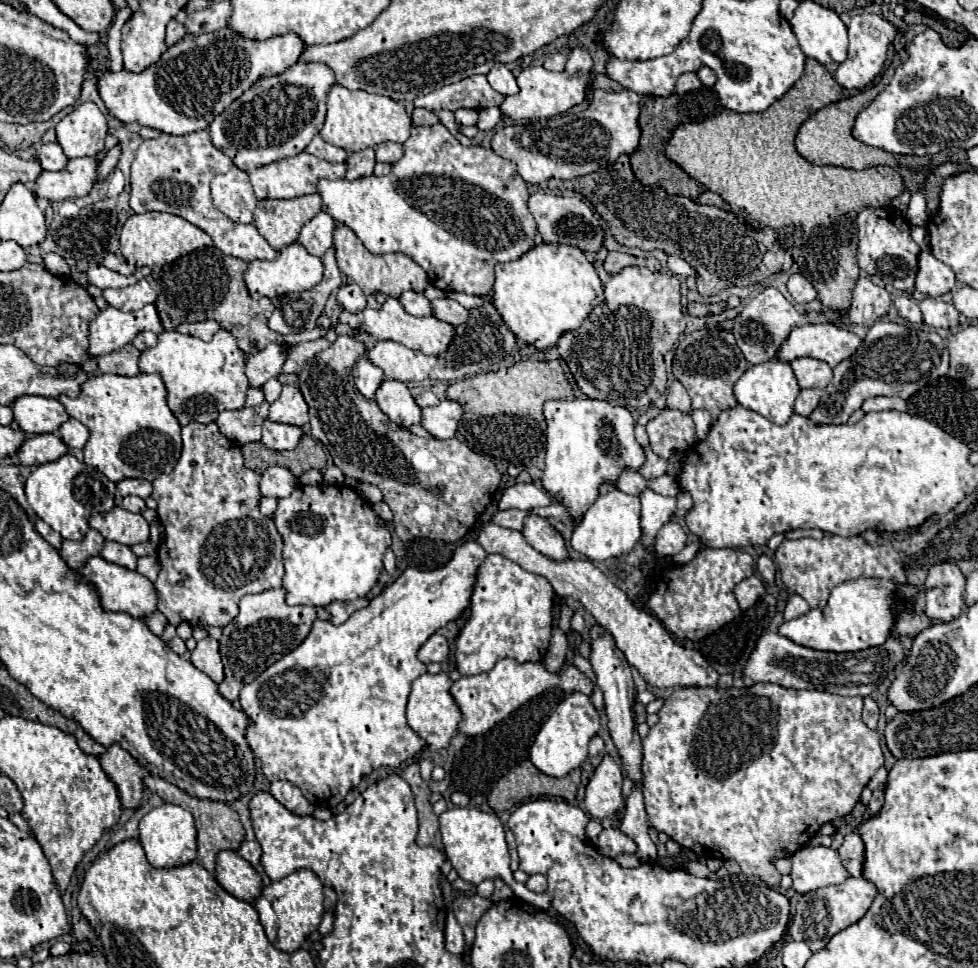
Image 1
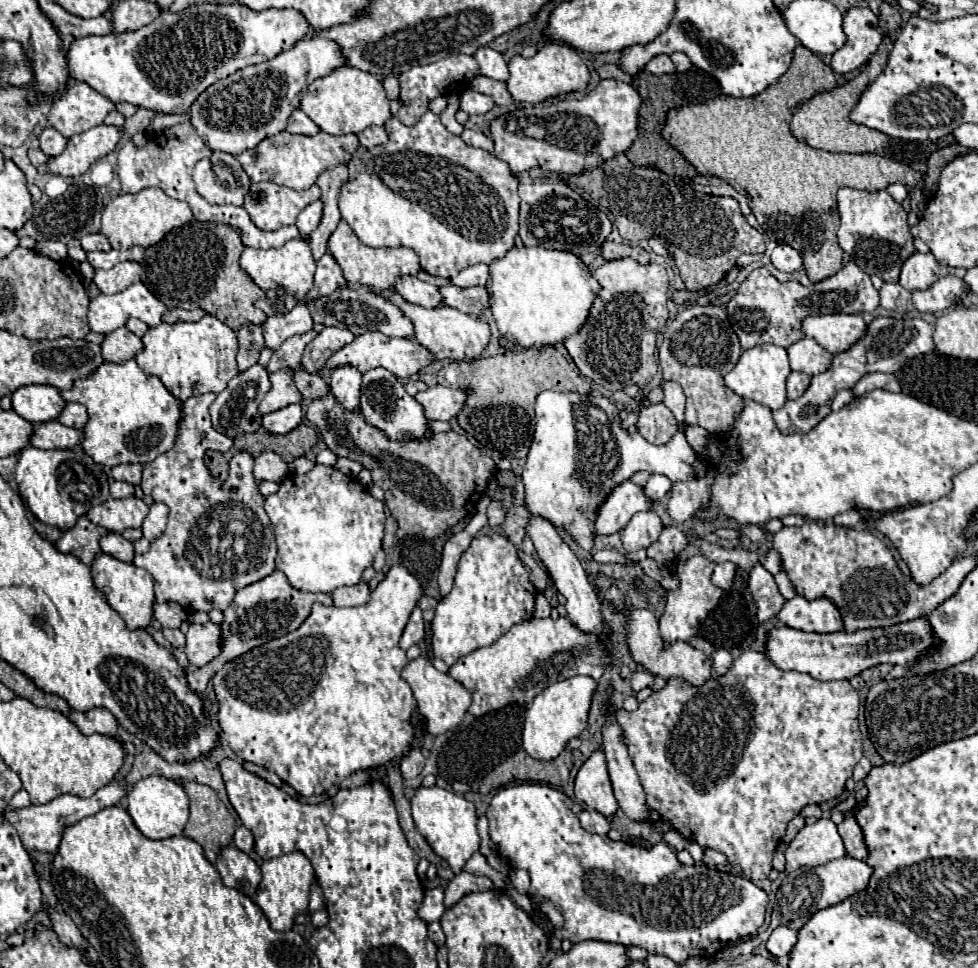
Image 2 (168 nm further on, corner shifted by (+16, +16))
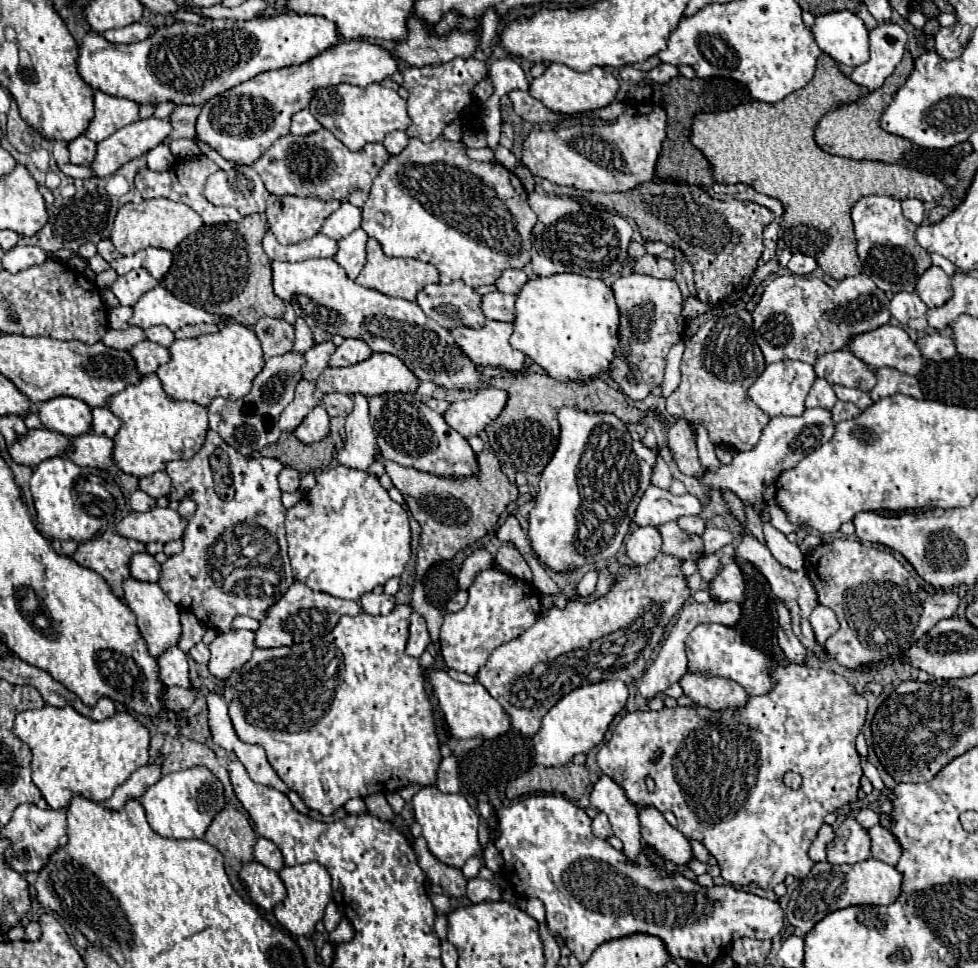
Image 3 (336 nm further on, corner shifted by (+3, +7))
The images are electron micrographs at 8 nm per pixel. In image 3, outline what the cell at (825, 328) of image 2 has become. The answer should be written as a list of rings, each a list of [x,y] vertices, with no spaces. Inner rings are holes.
[[[883,325],[875,331],[853,337],[849,341],[849,351],[873,369],[895,367],[901,373],[917,375],[925,365],[917,341],[911,341],[903,327],[893,325]]]

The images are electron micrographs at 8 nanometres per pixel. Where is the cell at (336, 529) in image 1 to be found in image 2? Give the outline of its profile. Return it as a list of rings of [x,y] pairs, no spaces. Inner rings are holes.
[[[316,464],[302,476],[284,478],[276,494],[266,496],[264,510],[274,526],[278,554],[276,568],[286,574],[292,588],[302,592],[332,592],[340,586],[358,584],[364,568],[372,566],[374,554],[382,546],[384,538],[384,504],[376,500],[366,486],[360,486],[354,478],[342,474],[332,466]]]

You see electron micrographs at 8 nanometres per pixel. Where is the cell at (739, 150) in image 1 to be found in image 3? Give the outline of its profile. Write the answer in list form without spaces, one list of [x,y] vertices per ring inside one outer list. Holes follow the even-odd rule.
[[[823,53],[817,59],[815,77],[803,89],[787,95],[783,101],[775,105],[763,101],[751,101],[723,113],[701,113],[693,119],[691,143],[699,151],[703,151],[703,155],[713,165],[715,181],[727,185],[745,183],[759,193],[777,197],[785,205],[785,215],[781,223],[781,239],[785,241],[785,245],[793,251],[801,251],[805,255],[815,257],[819,267],[823,267],[823,271],[829,273],[833,279],[845,279],[861,273],[861,263],[857,257],[857,241],[851,223],[851,209],[861,197],[889,195],[901,201],[909,197],[915,197],[919,201],[939,201],[947,189],[937,177],[903,165],[891,165],[881,161],[853,161],[823,151],[813,137],[815,125],[827,111],[839,105],[853,103],[857,99],[859,99],[859,85],[855,85],[849,77],[845,77],[839,71],[837,63]]]

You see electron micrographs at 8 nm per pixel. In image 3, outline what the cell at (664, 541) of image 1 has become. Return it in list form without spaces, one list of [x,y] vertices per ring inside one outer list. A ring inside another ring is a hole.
[[[635,527],[625,543],[625,549],[627,557],[635,565],[647,565],[661,551],[661,535],[655,527]]]

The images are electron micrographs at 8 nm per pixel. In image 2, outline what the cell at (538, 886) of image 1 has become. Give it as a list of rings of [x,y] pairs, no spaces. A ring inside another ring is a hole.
[[[512,868],[512,870],[508,872],[508,878],[510,878],[512,886],[514,886],[520,894],[526,894],[526,892],[528,892],[528,888],[530,888],[530,876],[528,876],[528,872]]]

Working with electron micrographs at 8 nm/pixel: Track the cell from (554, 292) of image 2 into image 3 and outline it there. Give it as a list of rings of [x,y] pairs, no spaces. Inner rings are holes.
[[[559,273],[551,277],[531,279],[521,293],[517,293],[515,303],[515,331],[509,343],[541,365],[553,379],[561,383],[571,381],[593,381],[599,375],[607,375],[611,361],[615,357],[615,347],[619,345],[619,309],[613,291],[601,279],[589,279],[573,273]]]

